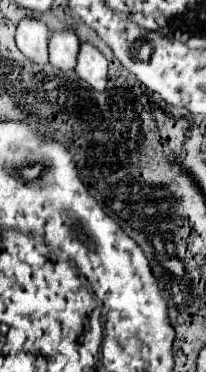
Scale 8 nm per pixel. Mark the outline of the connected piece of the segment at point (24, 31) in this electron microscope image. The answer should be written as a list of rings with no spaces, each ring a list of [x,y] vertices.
[[[22,19],[16,27],[18,49],[34,63],[48,63],[48,27],[38,19]]]

